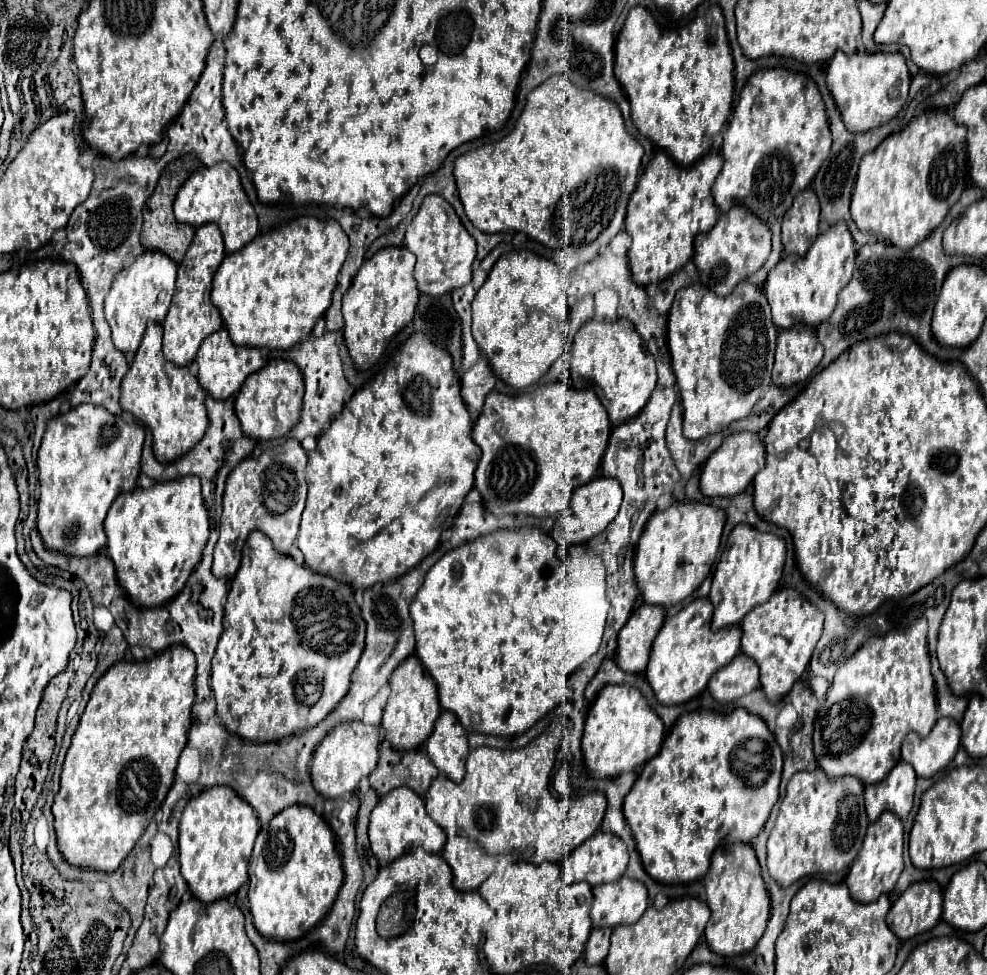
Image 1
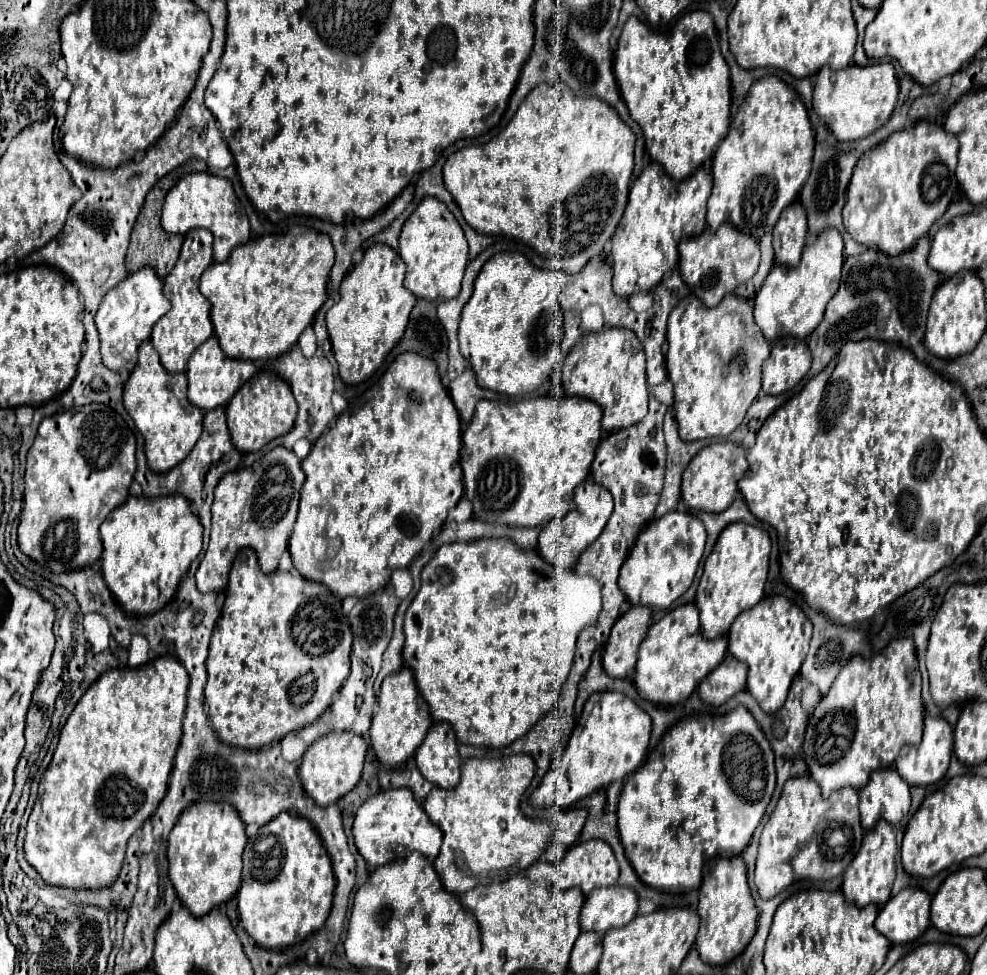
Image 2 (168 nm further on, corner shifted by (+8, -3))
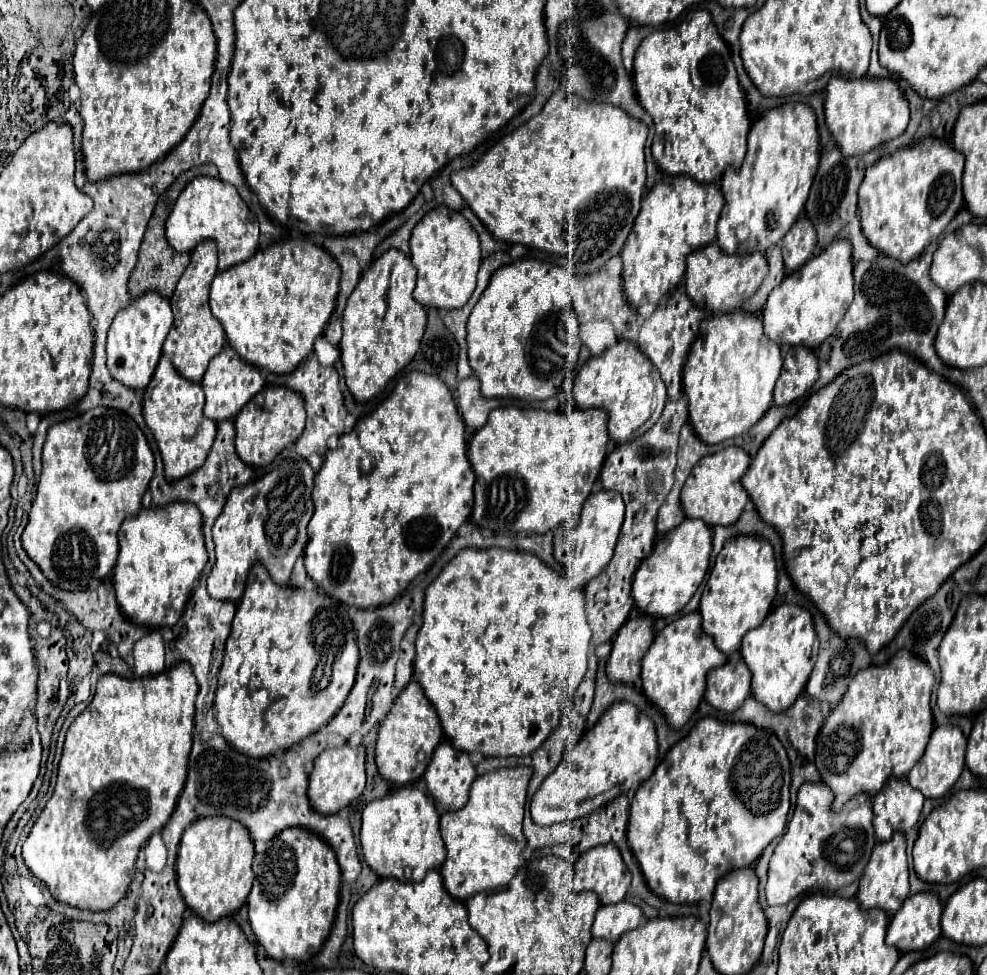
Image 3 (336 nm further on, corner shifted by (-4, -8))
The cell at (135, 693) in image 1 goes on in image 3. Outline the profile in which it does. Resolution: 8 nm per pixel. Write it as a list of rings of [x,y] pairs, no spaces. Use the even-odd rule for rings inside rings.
[[[180,662],[178,666],[168,668],[162,674],[146,676],[146,678],[120,678],[116,674],[104,674],[98,680],[92,704],[70,724],[70,728],[66,732],[64,754],[62,754],[62,760],[60,760],[54,794],[48,800],[46,808],[40,812],[40,816],[34,822],[28,838],[22,844],[24,864],[28,866],[32,876],[36,876],[38,880],[42,880],[46,884],[52,898],[58,898],[58,902],[66,902],[68,906],[78,906],[80,910],[110,910],[122,900],[122,896],[126,894],[126,890],[128,890],[128,886],[134,878],[134,864],[136,864],[138,850],[142,848],[142,844],[154,832],[160,832],[164,828],[164,824],[172,816],[172,812],[176,808],[176,800],[178,800],[178,796],[184,788],[186,772],[188,772],[188,754],[190,754],[190,748],[192,748],[196,694],[198,694],[198,684],[196,684],[196,678],[192,674],[192,666],[188,662]]]

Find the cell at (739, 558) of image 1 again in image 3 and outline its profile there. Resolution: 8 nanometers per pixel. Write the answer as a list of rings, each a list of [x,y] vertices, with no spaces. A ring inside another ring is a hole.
[[[738,536],[726,542],[726,546],[720,550],[706,582],[706,590],[700,598],[700,616],[702,630],[714,638],[716,646],[726,656],[740,648],[742,636],[748,630],[758,628],[764,622],[776,596],[776,584],[774,550],[768,540],[760,536]]]

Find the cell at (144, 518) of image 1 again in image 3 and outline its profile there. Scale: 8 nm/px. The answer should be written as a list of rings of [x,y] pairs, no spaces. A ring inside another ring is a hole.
[[[190,502],[142,508],[120,528],[120,554],[114,568],[116,600],[126,618],[152,628],[174,626],[190,600],[194,582],[208,562],[202,536],[202,514]]]

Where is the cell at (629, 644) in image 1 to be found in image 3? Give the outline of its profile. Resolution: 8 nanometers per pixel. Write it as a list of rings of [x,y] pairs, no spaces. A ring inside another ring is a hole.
[[[646,616],[630,618],[618,630],[612,642],[612,654],[606,664],[606,674],[614,682],[634,684],[640,678],[640,662],[654,640],[652,622]]]

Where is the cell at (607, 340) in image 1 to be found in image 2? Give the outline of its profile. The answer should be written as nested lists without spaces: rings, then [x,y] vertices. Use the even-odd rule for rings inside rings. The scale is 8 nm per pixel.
[[[604,327],[602,331],[586,333],[564,359],[562,385],[568,395],[590,399],[602,407],[602,429],[606,431],[630,427],[648,413],[644,349],[626,327]]]

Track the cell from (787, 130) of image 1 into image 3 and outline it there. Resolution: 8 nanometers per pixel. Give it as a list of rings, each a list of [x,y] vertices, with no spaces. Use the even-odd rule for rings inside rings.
[[[802,102],[784,104],[768,110],[750,130],[748,134],[748,154],[738,172],[728,168],[722,176],[722,194],[724,194],[724,210],[718,222],[718,238],[716,244],[724,254],[748,254],[748,252],[766,252],[772,246],[780,244],[790,226],[798,220],[804,210],[814,174],[818,170],[818,154],[820,140],[816,130],[816,116],[810,106]]]

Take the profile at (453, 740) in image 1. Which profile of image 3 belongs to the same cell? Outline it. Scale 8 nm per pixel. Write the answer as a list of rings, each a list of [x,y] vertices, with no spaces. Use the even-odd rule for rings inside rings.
[[[448,740],[434,752],[424,780],[432,798],[442,810],[460,810],[470,798],[470,784],[476,778],[476,768],[466,752],[456,750]]]

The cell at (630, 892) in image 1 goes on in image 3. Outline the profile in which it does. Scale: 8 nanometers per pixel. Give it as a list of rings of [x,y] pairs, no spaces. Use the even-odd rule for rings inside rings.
[[[618,902],[610,906],[600,906],[592,926],[592,936],[616,942],[624,932],[634,930],[644,920],[642,910],[632,902]]]

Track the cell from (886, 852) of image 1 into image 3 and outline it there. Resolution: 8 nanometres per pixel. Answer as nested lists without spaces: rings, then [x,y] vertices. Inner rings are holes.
[[[892,834],[890,842],[878,842],[872,850],[872,860],[868,862],[868,868],[864,870],[864,876],[860,878],[858,888],[858,902],[864,910],[880,908],[888,914],[894,914],[902,902],[908,898],[908,862],[906,862],[906,838],[904,834]]]

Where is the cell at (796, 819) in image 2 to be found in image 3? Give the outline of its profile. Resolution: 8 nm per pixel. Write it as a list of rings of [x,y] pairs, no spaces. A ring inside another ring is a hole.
[[[806,782],[800,786],[794,816],[770,860],[766,882],[766,900],[770,906],[788,904],[810,888],[844,888],[864,874],[876,844],[872,828],[872,798],[858,794],[838,812],[830,808],[832,800],[834,794],[824,782]]]

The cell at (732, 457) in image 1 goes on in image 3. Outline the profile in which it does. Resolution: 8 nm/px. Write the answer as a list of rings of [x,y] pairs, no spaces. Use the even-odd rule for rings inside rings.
[[[728,446],[716,454],[708,454],[708,456],[700,458],[696,462],[690,478],[682,486],[680,502],[682,502],[684,514],[688,518],[700,518],[712,528],[714,526],[732,526],[734,522],[738,522],[738,518],[748,502],[748,494],[740,484],[742,474],[746,472],[748,464],[750,464],[750,456],[738,446]]]

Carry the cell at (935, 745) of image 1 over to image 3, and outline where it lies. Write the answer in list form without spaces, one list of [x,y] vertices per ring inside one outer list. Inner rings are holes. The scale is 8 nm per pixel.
[[[952,724],[936,726],[922,760],[916,762],[916,766],[908,774],[910,786],[920,790],[926,798],[942,798],[946,792],[950,792],[950,788],[956,784],[956,780],[964,770],[964,752],[966,752],[966,736],[958,726]]]

